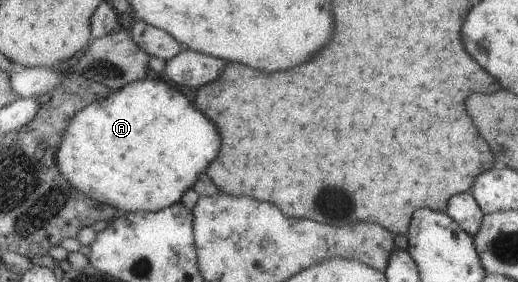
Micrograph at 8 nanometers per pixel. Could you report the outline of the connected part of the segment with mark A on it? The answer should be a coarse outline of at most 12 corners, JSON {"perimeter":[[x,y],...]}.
{"perimeter":[[152,75],[71,119],[59,172],[121,213],[182,201],[221,135]]}

